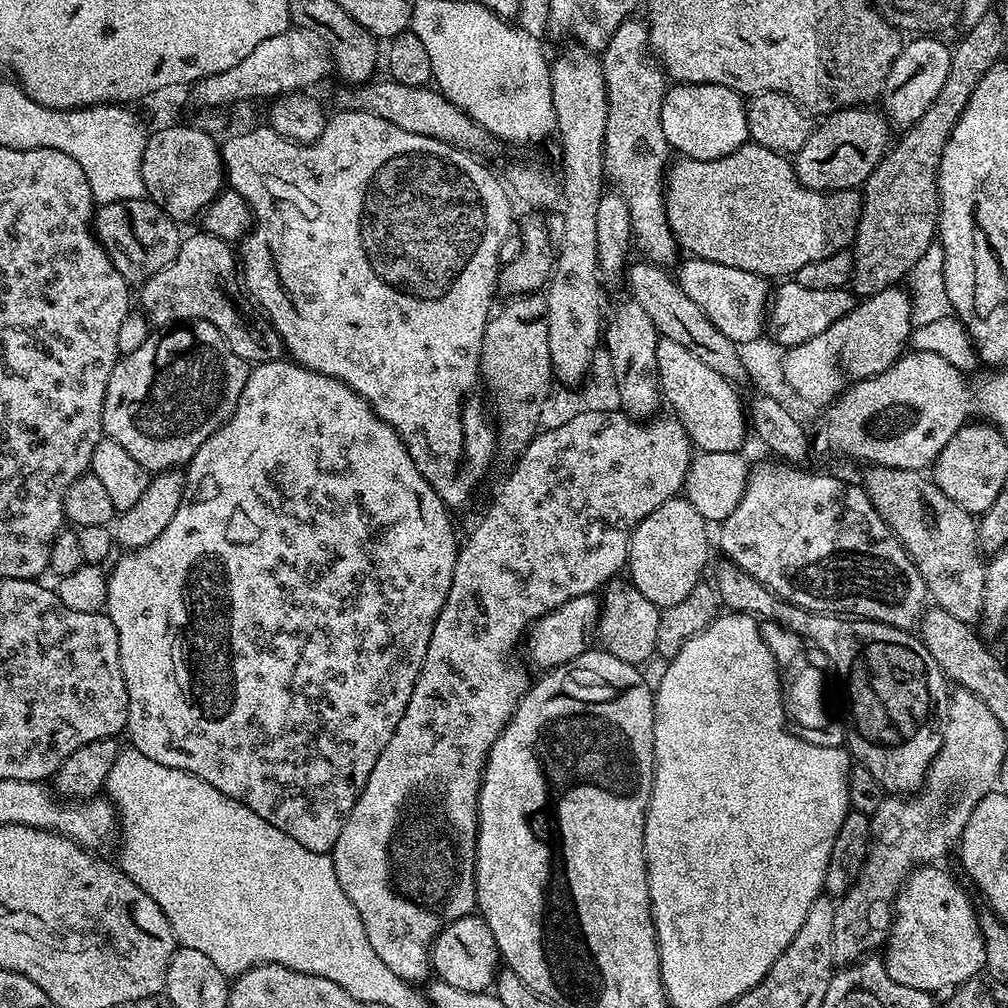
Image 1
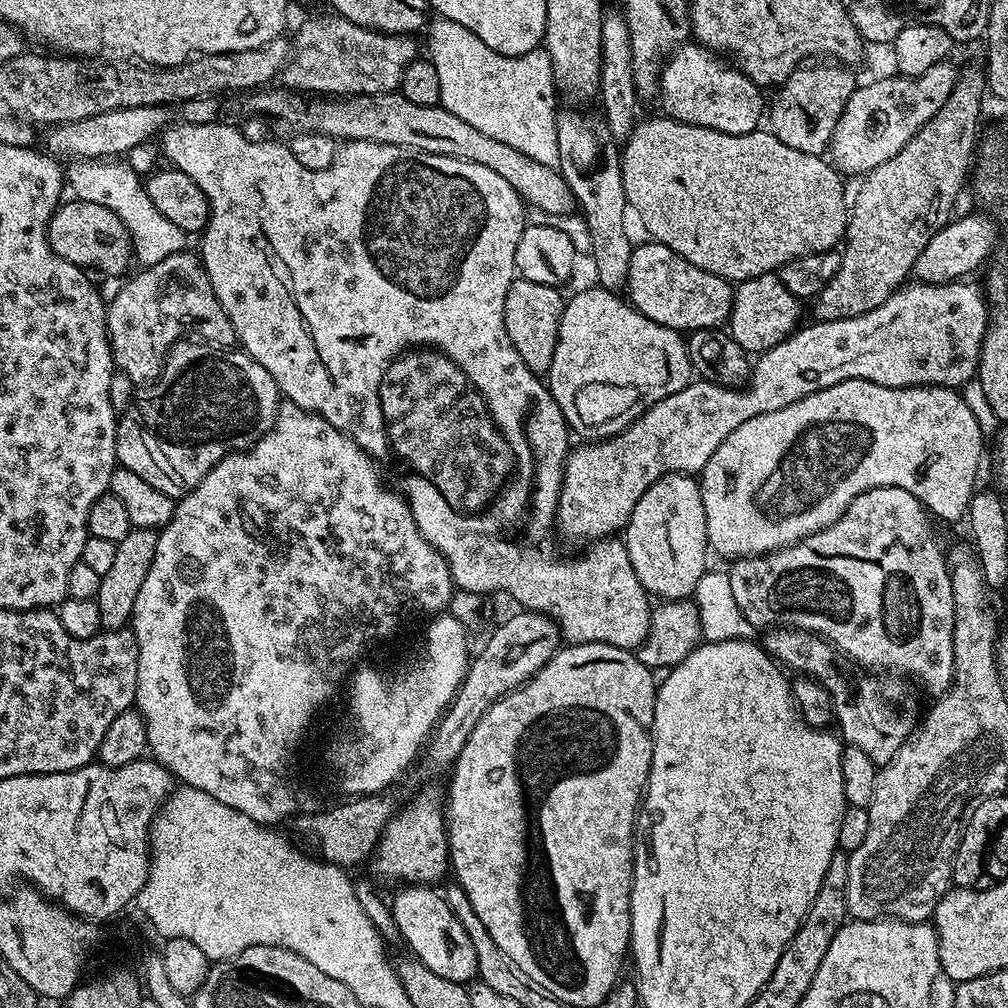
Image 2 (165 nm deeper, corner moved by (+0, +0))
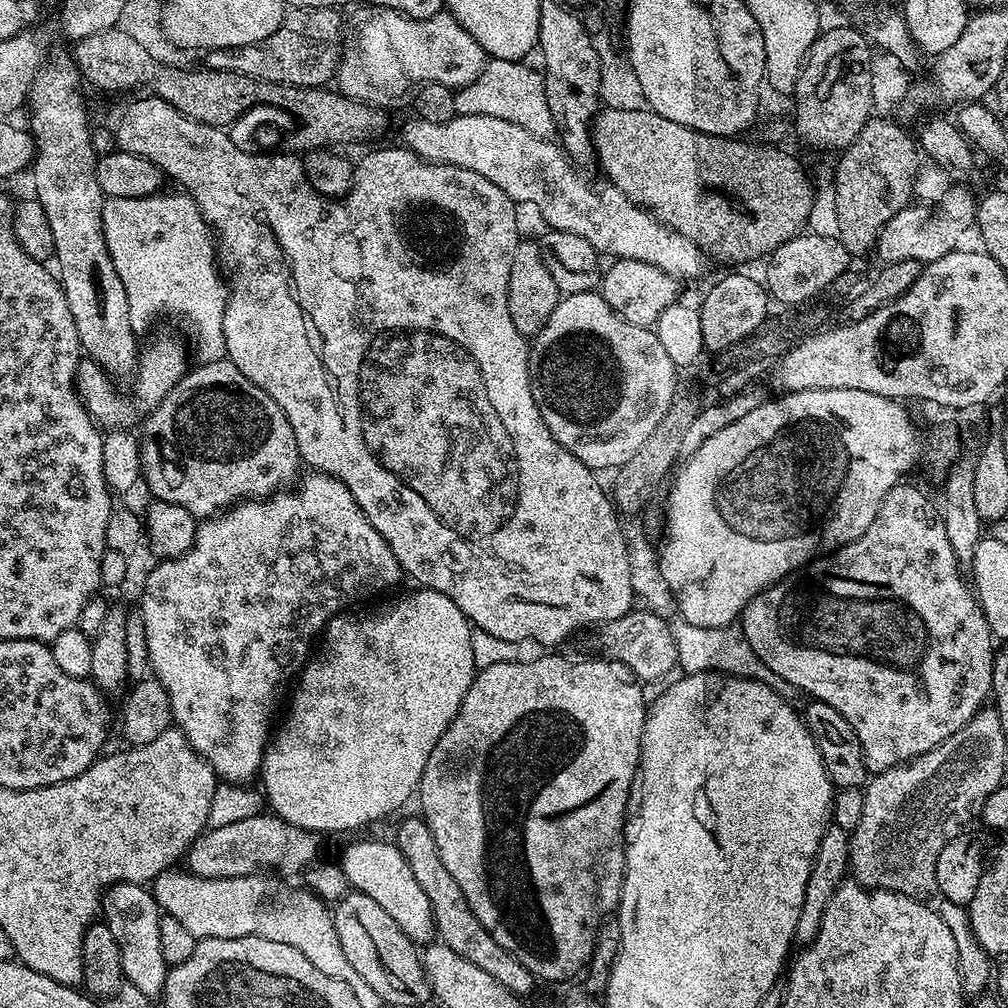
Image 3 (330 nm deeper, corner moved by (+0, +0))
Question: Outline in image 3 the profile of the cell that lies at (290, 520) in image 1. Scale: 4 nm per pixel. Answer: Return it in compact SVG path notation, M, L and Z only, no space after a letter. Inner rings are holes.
M313 471L308 475L312 476L305 475L299 481L301 484L297 492L281 490L271 498L242 500L217 515L207 517L197 527L192 545L178 558L156 562L144 580L144 593L140 596L138 610L146 626L151 675L160 680L162 686L166 686L166 694L170 694L173 725L179 728L193 750L215 770L217 777L230 784L247 785L252 782L252 779L254 781L257 779L260 764L264 761L264 749L268 747L270 733L274 728L272 715L276 712L276 699L280 696L280 687L288 679L291 681L308 663L314 641L328 627L328 621L334 616L341 615L347 609L344 608L347 604L368 600L371 596L394 587L399 580L402 580L400 563L398 558L394 558L394 550L390 550L386 538L382 538L382 534L374 530L374 526L366 518L358 502L354 502L354 494L346 490L342 481L329 476L326 472Z

